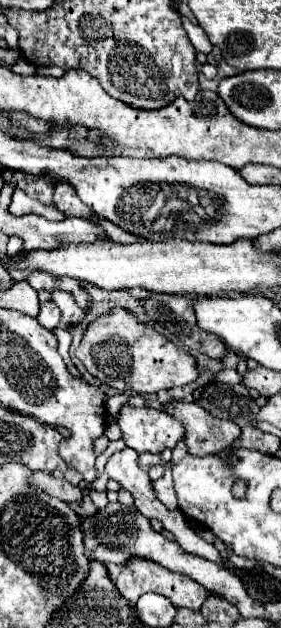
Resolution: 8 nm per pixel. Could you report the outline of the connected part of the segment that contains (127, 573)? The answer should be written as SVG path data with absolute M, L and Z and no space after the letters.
M132 560L128 566L116 566L116 564L108 564L108 574L114 580L118 592L134 606L138 602L138 598L146 592L156 592L162 594L166 598L172 600L172 604L176 608L190 608L190 610L200 610L200 606L206 602L206 598L210 596L218 596L224 598L222 594L214 594L208 592L204 586L196 584L192 578L176 574L176 572L166 572L166 568L158 568L158 564L152 564L148 560Z

